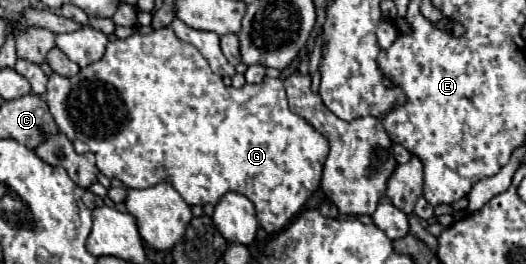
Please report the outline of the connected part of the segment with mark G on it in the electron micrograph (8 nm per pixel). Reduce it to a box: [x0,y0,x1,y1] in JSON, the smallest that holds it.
[47,27,329,233]

